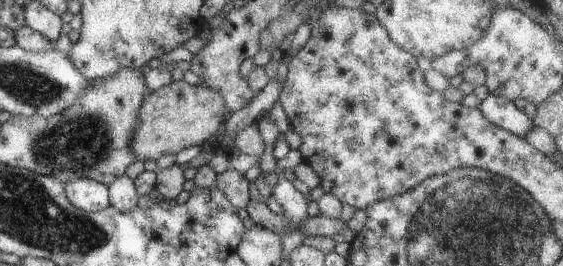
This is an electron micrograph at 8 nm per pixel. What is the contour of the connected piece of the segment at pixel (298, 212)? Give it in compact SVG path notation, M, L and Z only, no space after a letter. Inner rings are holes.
M286 177L272 187L272 196L283 206L283 215L289 217L294 223L292 229L296 229L302 222L311 218L307 213L307 199L295 189L293 183Z

